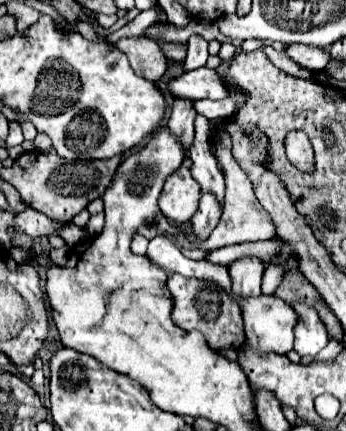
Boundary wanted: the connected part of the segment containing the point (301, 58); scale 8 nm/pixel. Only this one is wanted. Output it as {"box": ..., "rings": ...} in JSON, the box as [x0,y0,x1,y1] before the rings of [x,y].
{"box":[286,44,330,72],"rings":[[[290,44],[286,48],[286,54],[302,68],[308,68],[312,72],[324,70],[326,64],[330,62],[330,52],[326,48],[316,48],[310,44]]]}

